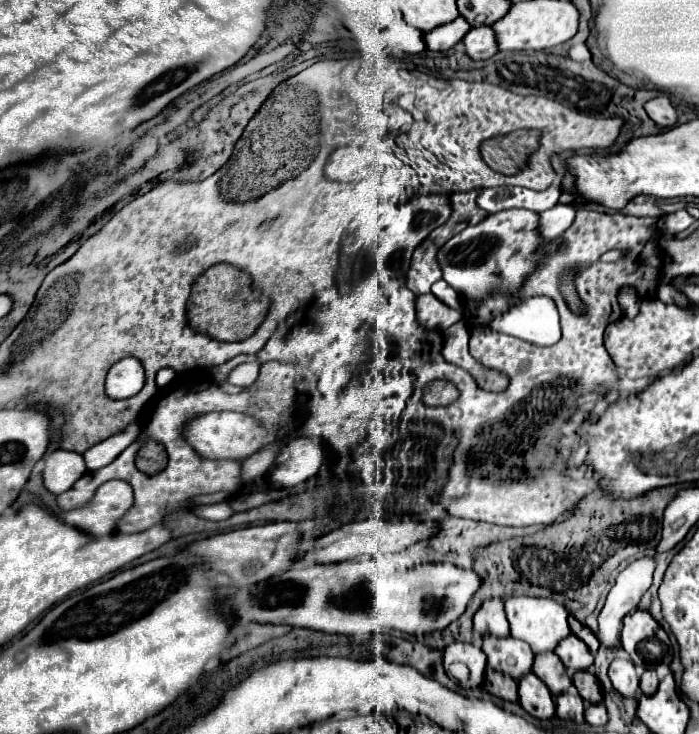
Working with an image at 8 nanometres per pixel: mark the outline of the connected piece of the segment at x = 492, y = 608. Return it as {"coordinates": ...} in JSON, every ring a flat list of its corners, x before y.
{"coordinates":[[501,599,485,601,483,607,473,617,473,629,475,629,475,635,479,635,479,637,483,637,483,635,507,637,509,625,507,625,507,617,503,613,503,601]]}

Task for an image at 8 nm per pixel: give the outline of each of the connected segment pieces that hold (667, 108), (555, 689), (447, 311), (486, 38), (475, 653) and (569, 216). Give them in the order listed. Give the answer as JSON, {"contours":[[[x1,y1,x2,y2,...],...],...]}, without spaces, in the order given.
{"contours":[[[661,95,657,99,647,101,645,111,651,121,655,121,659,127,673,127,677,123,675,109,669,103,669,95]],[[555,653,535,655,533,673,549,687,553,697,557,697,559,693,563,693,571,687,571,679,567,677,565,667,563,667,563,663,559,661,559,657]],[[433,293,417,297,417,319,427,329,447,329,461,317,463,315,457,309,447,307]],[[473,27,465,39,463,39,465,47,467,47,467,55,473,59,489,59,495,53,499,53,499,45,495,41,495,31,493,27]],[[453,643,445,649,443,661,445,661,445,669,449,669,449,665,455,661,465,663,471,671,469,687,481,687,483,685,483,673,487,669,487,655,483,653,481,647,471,645,471,643]],[[555,205,553,209,547,209,539,213,539,233,545,239,559,237,575,219,575,209,569,205]]]}

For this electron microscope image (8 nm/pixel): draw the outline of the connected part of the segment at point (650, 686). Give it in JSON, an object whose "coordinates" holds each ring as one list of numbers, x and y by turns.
{"coordinates":[[647,669,643,675,641,675,641,691,645,695,653,695,655,689,659,687,659,677,653,669]]}

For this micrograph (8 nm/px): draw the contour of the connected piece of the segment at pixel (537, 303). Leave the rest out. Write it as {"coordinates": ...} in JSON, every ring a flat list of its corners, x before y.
{"coordinates":[[549,297,521,301,499,319,491,321,489,327,543,347,555,345,561,339,557,307]]}

